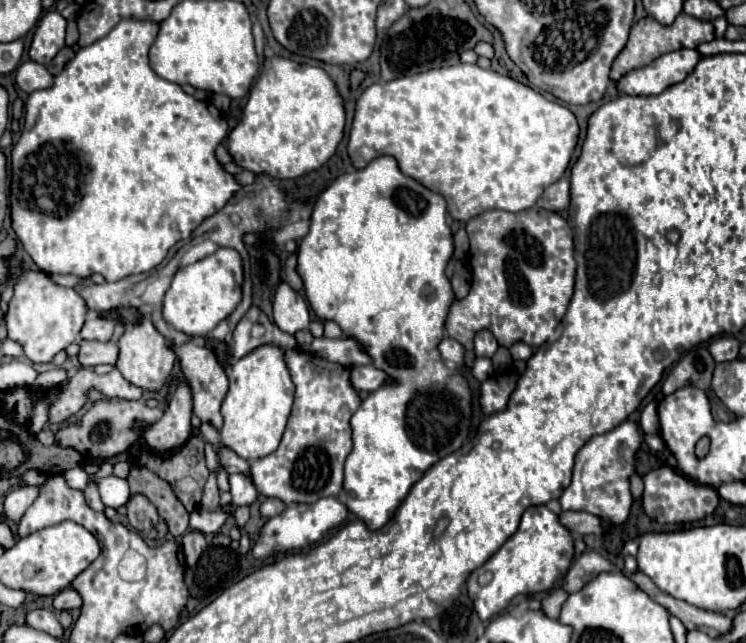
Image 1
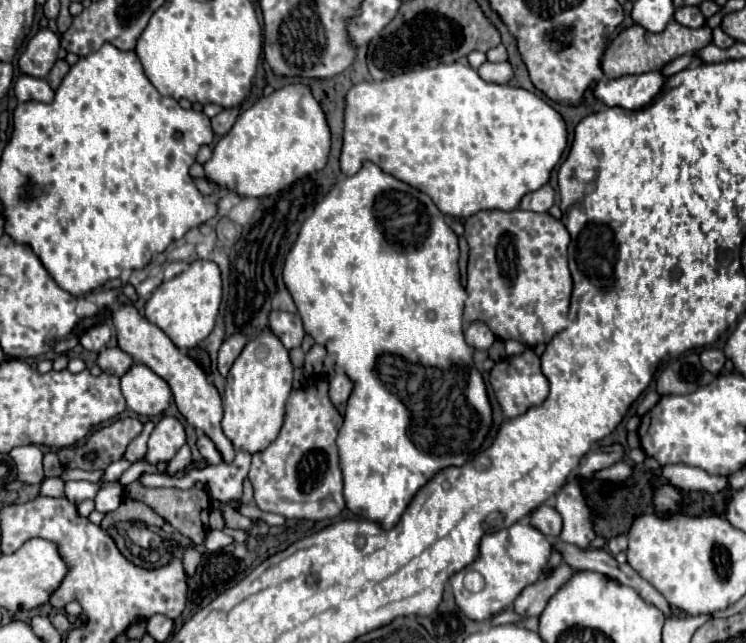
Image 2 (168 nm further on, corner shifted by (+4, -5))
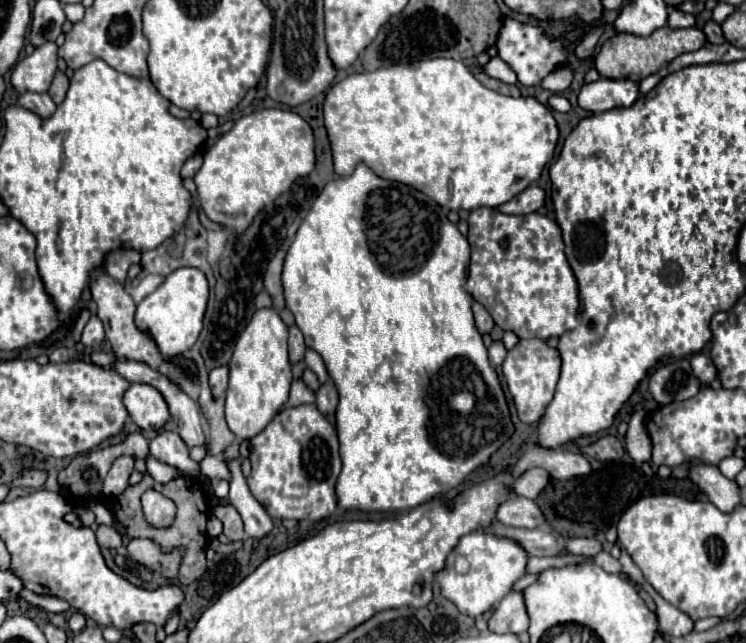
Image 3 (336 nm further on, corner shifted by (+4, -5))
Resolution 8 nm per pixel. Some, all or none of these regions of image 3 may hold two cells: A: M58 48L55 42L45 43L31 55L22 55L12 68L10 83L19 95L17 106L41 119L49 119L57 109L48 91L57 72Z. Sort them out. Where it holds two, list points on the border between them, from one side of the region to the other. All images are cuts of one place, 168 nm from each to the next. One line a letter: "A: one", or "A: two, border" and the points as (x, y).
A: two, border (47, 92), (27, 91), (19, 96)

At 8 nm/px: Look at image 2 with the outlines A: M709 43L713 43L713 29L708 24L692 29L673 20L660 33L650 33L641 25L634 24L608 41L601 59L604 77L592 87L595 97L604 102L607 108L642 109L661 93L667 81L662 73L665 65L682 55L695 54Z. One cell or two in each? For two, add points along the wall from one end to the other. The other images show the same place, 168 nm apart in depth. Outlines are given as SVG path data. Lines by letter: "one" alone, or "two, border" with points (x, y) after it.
A: two, border (661, 70), (647, 70), (614, 78), (603, 77)

